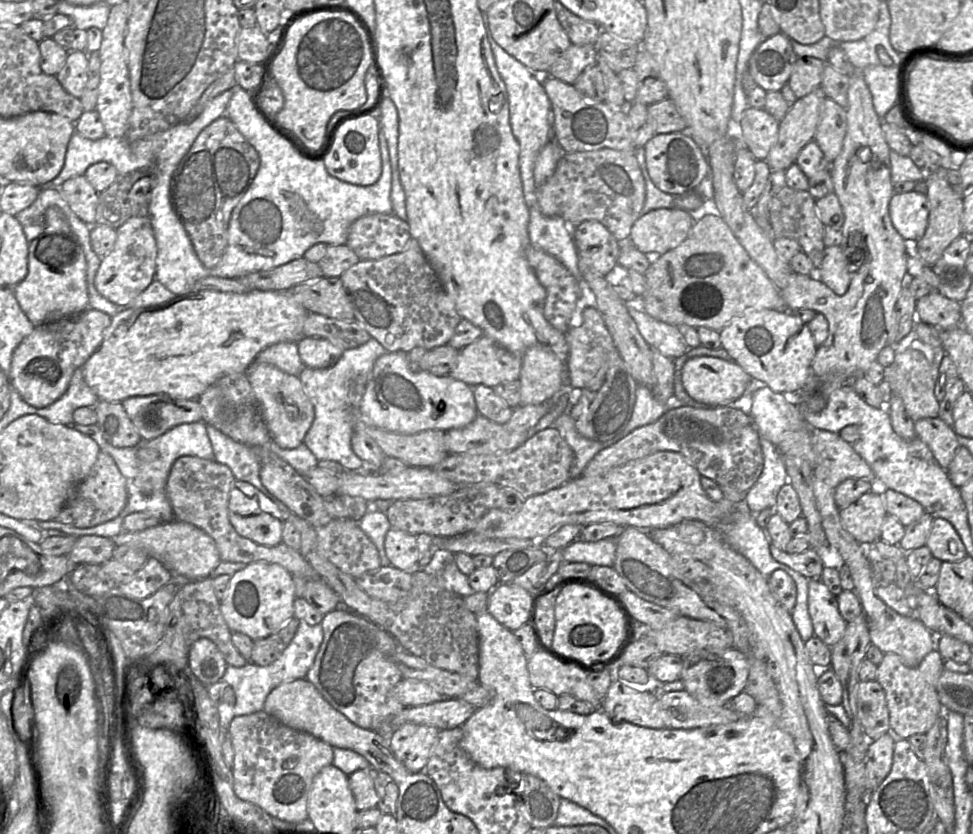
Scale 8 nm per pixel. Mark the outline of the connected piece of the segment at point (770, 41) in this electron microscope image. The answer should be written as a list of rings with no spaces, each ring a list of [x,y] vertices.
[[[782,32],[766,38],[751,54],[748,71],[755,83],[768,91],[780,91],[797,60],[791,39]]]

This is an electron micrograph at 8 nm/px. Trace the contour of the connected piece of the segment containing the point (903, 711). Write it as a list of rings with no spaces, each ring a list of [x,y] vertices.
[[[934,649],[916,667],[906,666],[895,653],[885,653],[877,665],[875,680],[885,693],[890,729],[899,738],[908,739],[914,734],[926,734],[945,711],[936,691],[938,679],[944,670],[944,661],[938,650]]]

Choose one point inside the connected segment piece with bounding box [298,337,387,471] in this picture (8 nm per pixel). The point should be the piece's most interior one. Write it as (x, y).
(329, 438)

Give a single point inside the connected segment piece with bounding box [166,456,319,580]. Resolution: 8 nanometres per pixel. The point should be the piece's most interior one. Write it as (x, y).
(198, 490)

